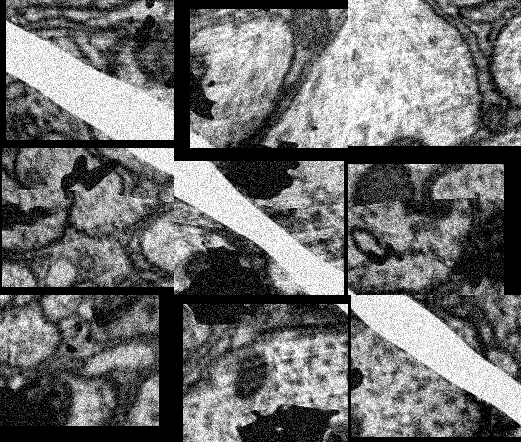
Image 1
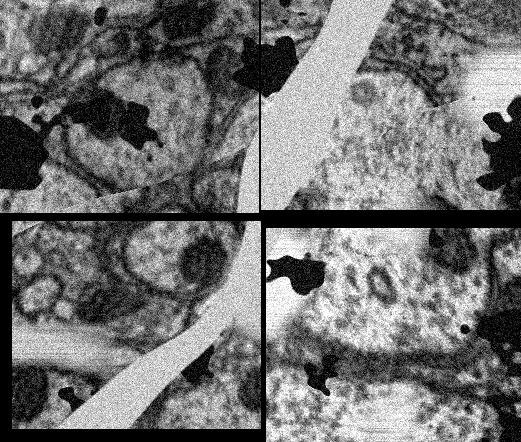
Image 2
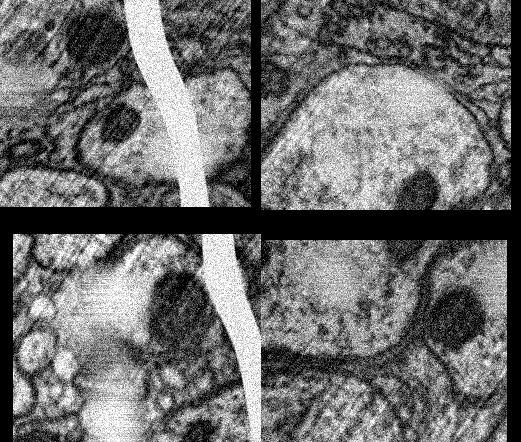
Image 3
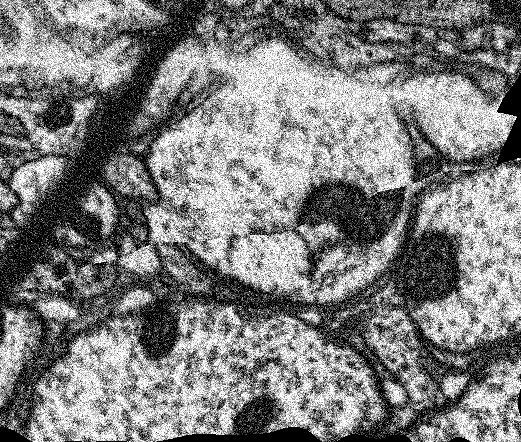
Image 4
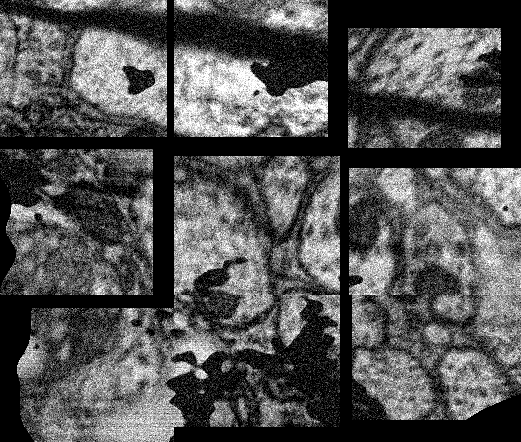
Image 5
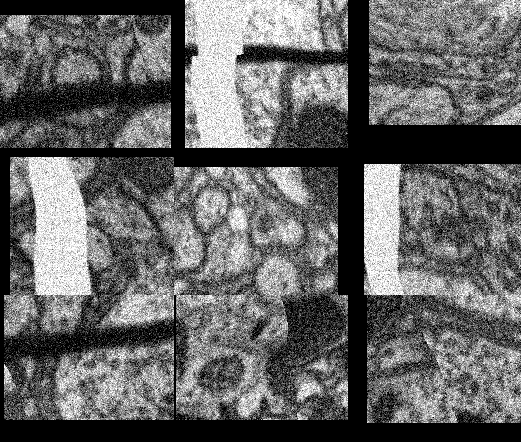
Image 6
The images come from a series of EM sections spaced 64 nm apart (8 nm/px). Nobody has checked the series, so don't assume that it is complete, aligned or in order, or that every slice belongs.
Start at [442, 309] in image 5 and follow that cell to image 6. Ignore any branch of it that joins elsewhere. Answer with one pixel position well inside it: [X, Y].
[210, 208]

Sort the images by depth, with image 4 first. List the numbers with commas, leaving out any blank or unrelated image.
4, 5, 1, 2, 3, 6

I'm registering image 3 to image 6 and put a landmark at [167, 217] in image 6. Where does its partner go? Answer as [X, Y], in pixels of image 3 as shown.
[456, 370]

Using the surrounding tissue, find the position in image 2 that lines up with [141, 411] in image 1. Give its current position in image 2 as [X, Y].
[167, 422]

